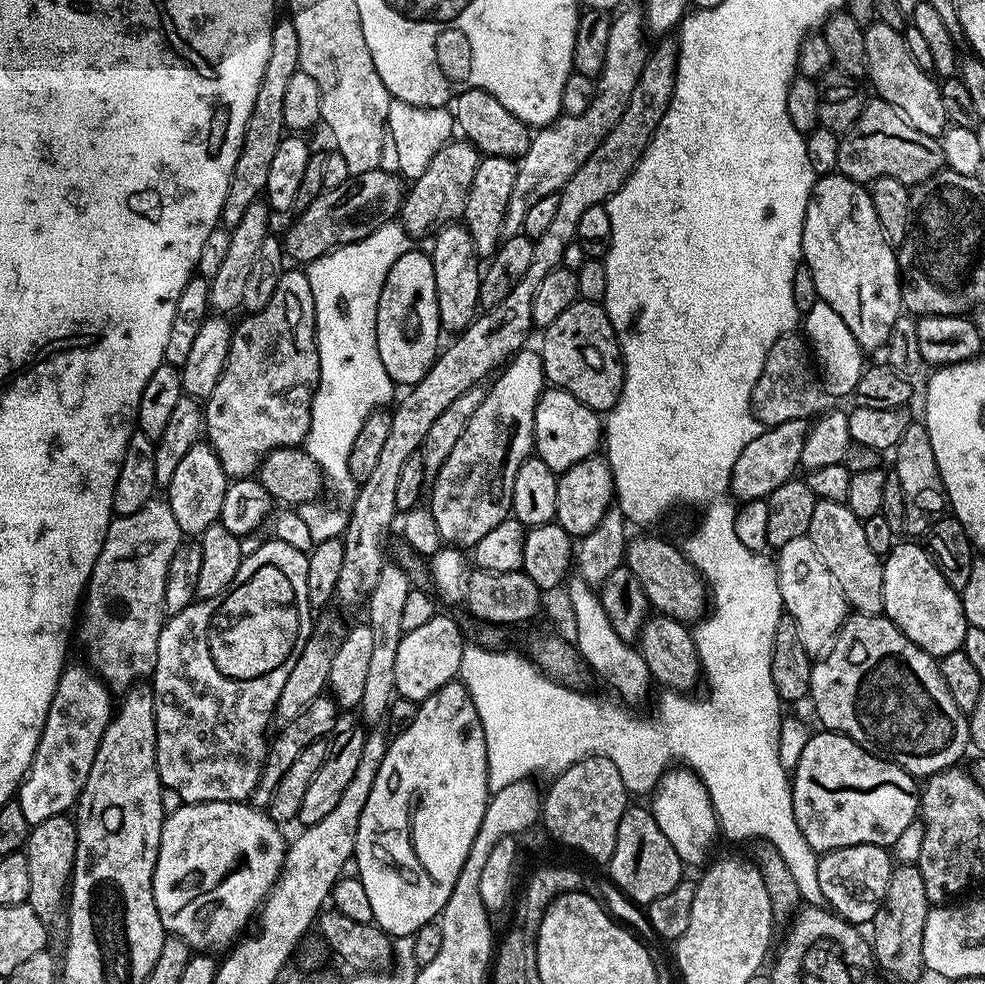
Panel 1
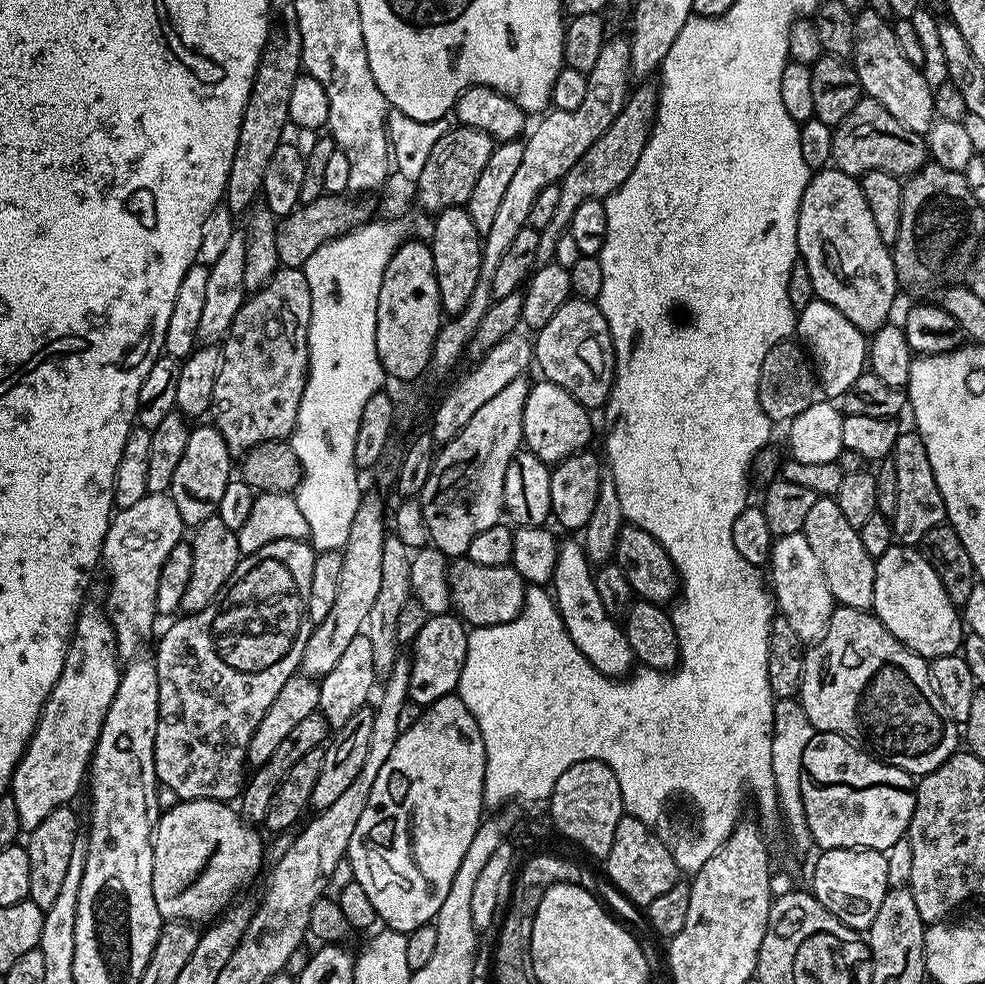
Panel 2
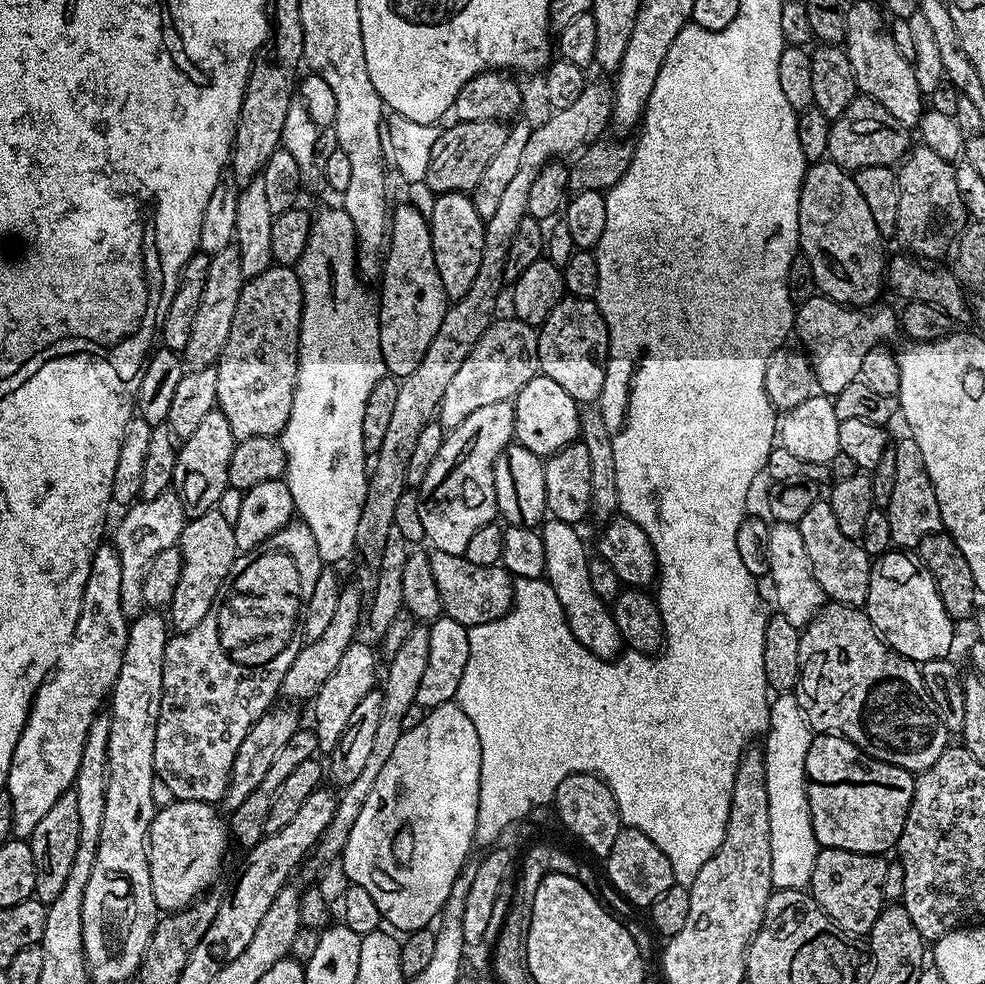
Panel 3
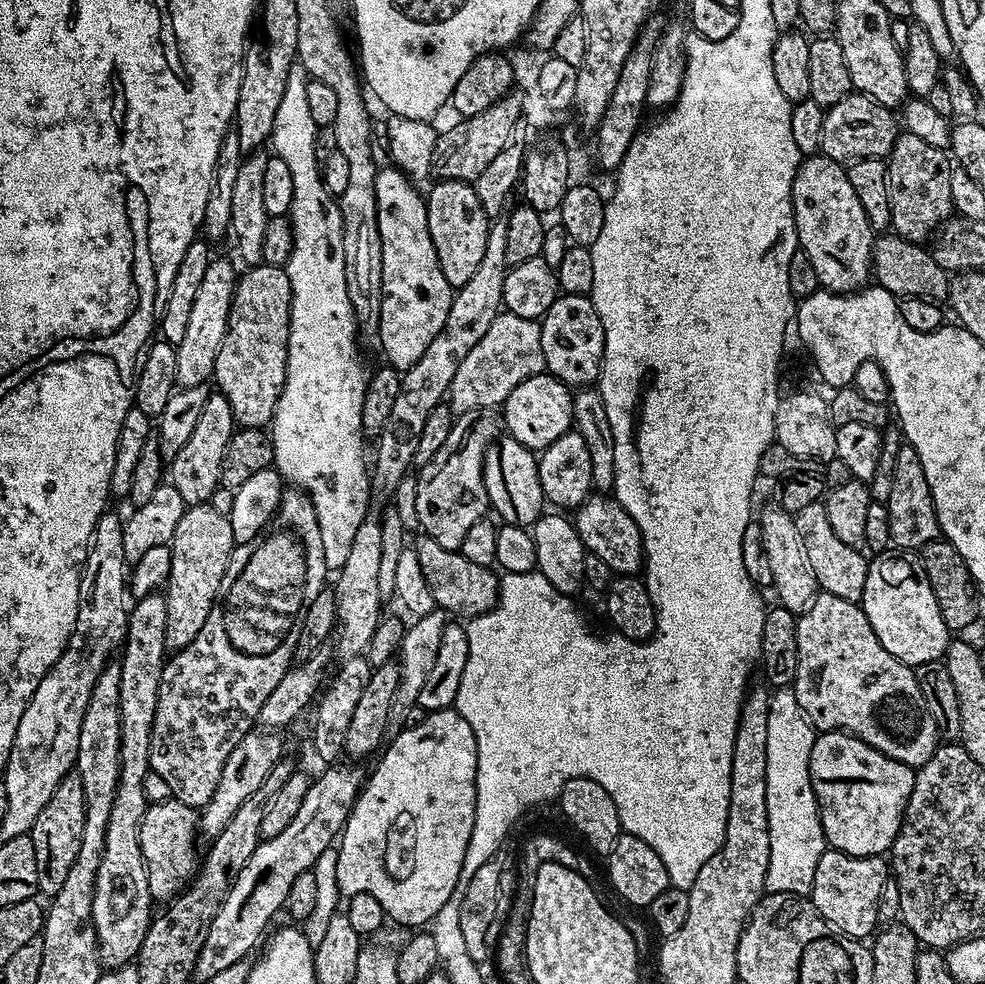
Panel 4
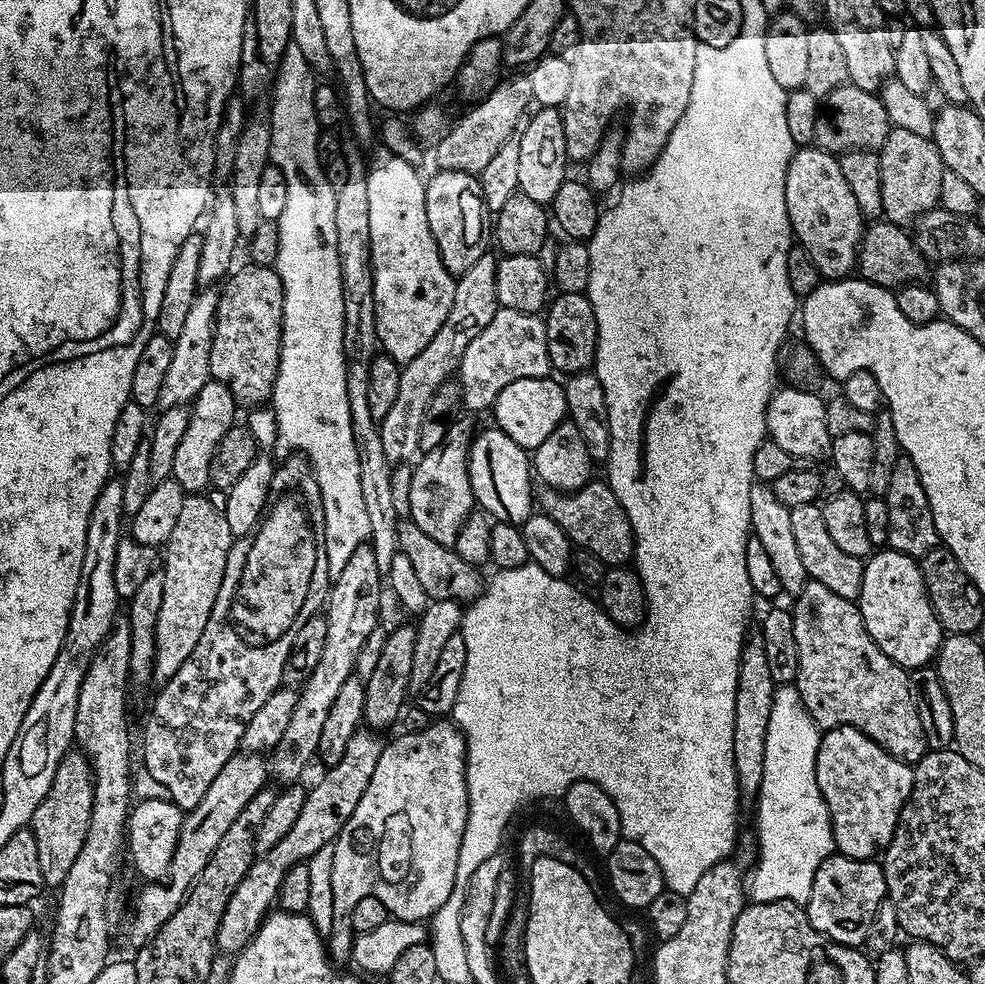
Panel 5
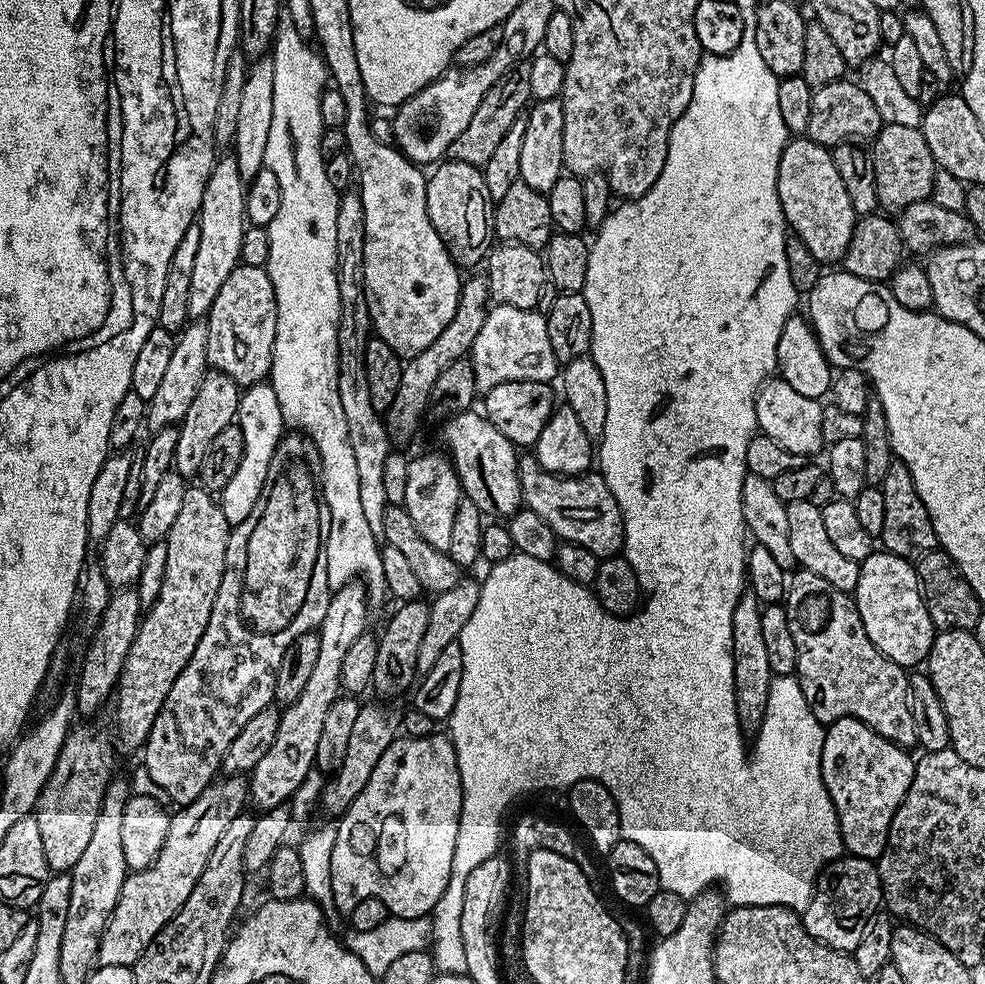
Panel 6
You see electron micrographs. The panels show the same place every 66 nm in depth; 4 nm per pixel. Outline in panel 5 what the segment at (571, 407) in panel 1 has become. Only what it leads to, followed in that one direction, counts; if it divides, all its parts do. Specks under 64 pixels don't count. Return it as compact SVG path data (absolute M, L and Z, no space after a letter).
M551 375L538 378L518 378L518 382L510 382L510 386L502 386L502 394L498 394L496 403L492 405L491 415L496 415L495 427L500 428L518 446L526 450L535 450L554 434L554 430L568 416L564 385Z

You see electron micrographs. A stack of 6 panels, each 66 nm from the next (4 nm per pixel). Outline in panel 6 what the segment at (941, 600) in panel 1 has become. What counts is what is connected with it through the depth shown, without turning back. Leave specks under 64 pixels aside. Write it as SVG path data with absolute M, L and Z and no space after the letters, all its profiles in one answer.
M873 550L860 565L854 599L870 642L874 642L884 657L905 670L915 669L927 661L937 629L933 628L924 605L913 561L883 550Z

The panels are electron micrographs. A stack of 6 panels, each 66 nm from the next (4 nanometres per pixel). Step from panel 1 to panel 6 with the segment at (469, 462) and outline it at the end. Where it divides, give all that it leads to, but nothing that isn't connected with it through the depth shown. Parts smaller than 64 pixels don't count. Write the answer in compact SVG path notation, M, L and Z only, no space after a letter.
M428 452L425 456L412 456L408 465L410 471L406 478L406 498L403 507L410 514L410 522L418 530L434 550L447 552L450 546L450 533L454 530L454 514L462 499L460 479L456 467L447 455L439 456L436 452Z

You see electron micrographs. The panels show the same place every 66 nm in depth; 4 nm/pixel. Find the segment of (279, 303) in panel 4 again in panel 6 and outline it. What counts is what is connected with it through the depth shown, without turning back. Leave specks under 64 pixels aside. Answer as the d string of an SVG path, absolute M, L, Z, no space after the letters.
M239 263L226 278L206 317L206 358L209 369L234 378L241 390L267 381L272 371L276 299L267 267Z

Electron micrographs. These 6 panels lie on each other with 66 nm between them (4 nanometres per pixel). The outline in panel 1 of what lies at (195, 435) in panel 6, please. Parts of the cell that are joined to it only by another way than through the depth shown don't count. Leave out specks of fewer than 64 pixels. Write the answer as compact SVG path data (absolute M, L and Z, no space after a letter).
M201 442L190 446L190 450L182 457L182 463L178 470L174 470L174 478L166 486L166 502L170 510L174 510L174 519L178 522L181 533L189 537L199 537L220 519L222 510L222 498L226 498L226 490L230 483L230 477L222 470L222 462L214 454L211 444Z

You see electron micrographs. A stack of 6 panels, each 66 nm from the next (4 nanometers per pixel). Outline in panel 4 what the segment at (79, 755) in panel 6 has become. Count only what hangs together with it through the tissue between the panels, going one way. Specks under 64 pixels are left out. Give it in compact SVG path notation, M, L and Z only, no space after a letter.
M69 774L58 782L58 790L50 794L50 802L42 806L42 814L34 822L31 830L32 841L34 842L34 858L38 862L38 889L45 892L48 898L58 894L66 883L66 877L70 875L70 866L74 866L74 857L78 854L78 846L82 846L82 822L86 822L86 798L82 795L82 778L75 774Z

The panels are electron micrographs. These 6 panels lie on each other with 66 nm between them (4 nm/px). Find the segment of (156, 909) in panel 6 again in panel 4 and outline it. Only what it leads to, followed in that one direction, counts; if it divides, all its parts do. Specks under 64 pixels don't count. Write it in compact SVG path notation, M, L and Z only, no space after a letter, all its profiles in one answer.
M253 730L247 732L230 750L230 758L226 758L226 766L222 766L222 778L218 778L218 786L214 786L214 794L210 794L210 802L206 802L198 816L198 828L205 837L211 838L222 834L230 818L234 818L235 812L242 807L242 802L262 786L262 781L274 766L281 763L284 752L284 740L279 731L276 730Z

